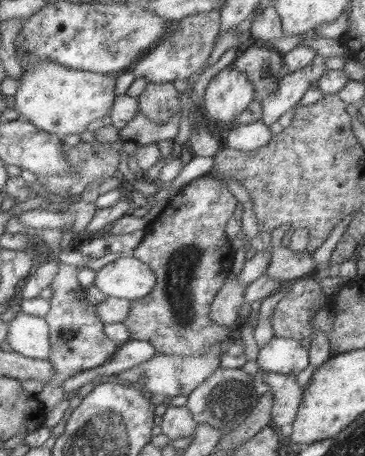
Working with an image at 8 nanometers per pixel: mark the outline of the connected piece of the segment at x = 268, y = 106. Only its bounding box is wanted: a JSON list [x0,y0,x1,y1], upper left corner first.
[260,54,328,126]

